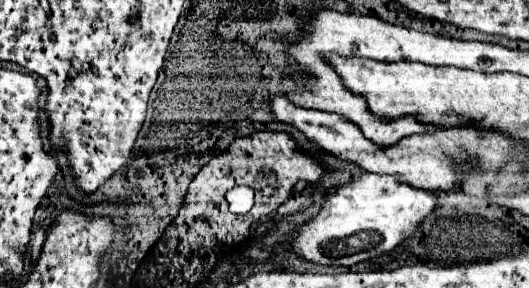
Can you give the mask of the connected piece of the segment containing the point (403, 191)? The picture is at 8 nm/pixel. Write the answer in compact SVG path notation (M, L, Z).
M367 173L329 193L323 201L321 213L295 233L289 251L321 265L351 267L381 253L389 253L411 239L437 207L437 197L431 191L401 183L393 175Z

